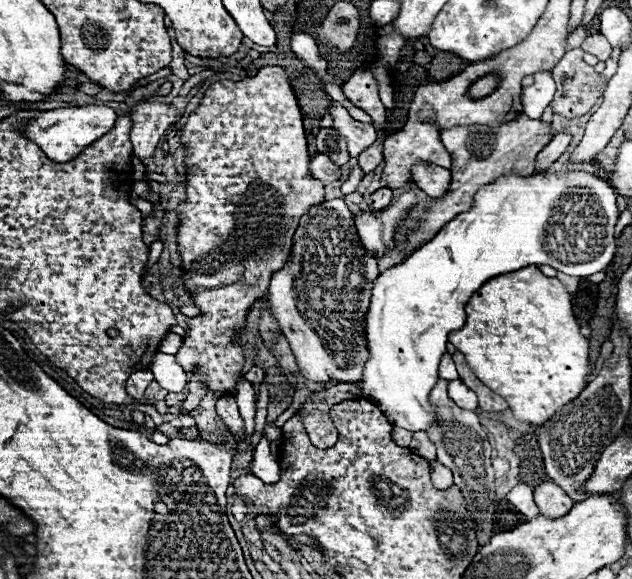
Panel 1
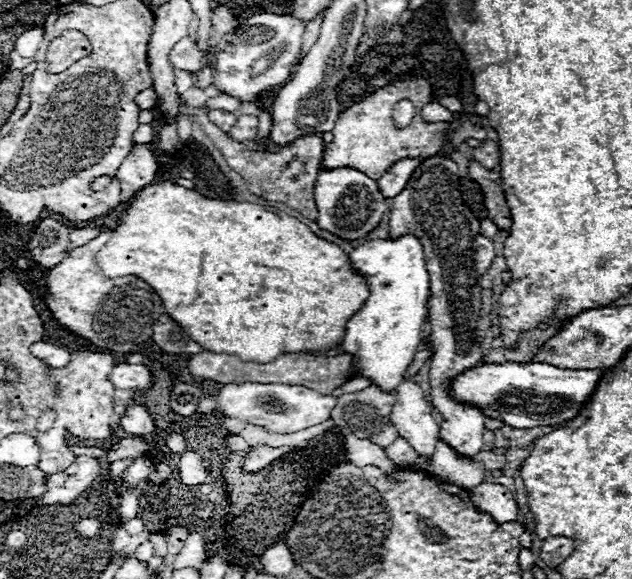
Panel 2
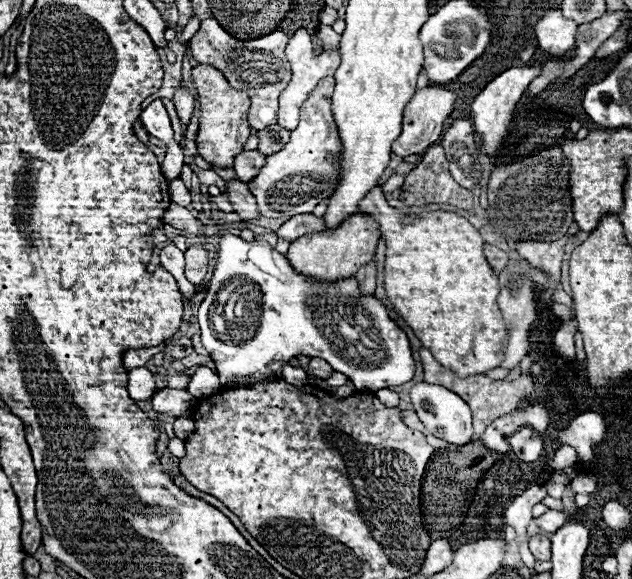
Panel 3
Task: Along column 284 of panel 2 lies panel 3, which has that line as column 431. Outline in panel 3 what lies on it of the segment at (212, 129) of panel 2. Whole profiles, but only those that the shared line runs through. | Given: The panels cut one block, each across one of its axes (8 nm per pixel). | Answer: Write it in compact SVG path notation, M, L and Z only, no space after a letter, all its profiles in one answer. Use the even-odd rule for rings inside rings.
M432 144L432 146L422 154L420 164L406 176L406 182L402 184L400 200L404 200L408 206L452 204L452 206L458 206L458 208L462 208L462 210L472 210L472 206L474 206L472 192L454 182L450 170L448 170L448 160L446 160L444 148L442 148L440 144Z

